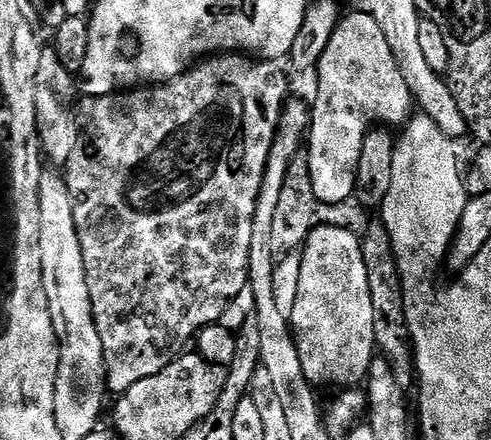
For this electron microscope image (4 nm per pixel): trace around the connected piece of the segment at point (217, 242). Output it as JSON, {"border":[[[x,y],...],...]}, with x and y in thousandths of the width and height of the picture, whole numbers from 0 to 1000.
{"border":[[[444,120],[418,139],[405,141],[387,155],[377,170],[358,175],[348,189],[328,193],[297,193],[287,202],[259,202],[230,216],[187,216],[169,223],[157,236],[155,259],[159,266],[159,318],[155,339],[147,339],[143,361],[134,368],[130,395],[138,439],[147,448],[147,484],[155,493],[155,520],[163,539],[163,575],[171,575],[171,620],[179,630],[179,666],[187,675],[187,720],[196,730],[196,757],[204,757],[204,784],[212,793],[212,820],[216,823],[216,875],[226,891],[246,893],[269,884],[277,866],[293,866],[293,857],[310,857],[334,839],[389,786],[391,773],[403,755],[413,752],[430,734],[446,732],[460,695],[489,666],[489,657],[507,645],[505,630],[505,575],[513,568],[513,502],[521,493],[521,457],[530,448],[530,420],[538,420],[538,384],[546,375],[546,348],[554,348],[554,320],[562,311],[562,293],[570,275],[574,241],[582,234],[587,209],[582,209],[582,170],[572,161],[568,145],[558,139],[527,139],[517,130],[503,130],[493,120]]]}

